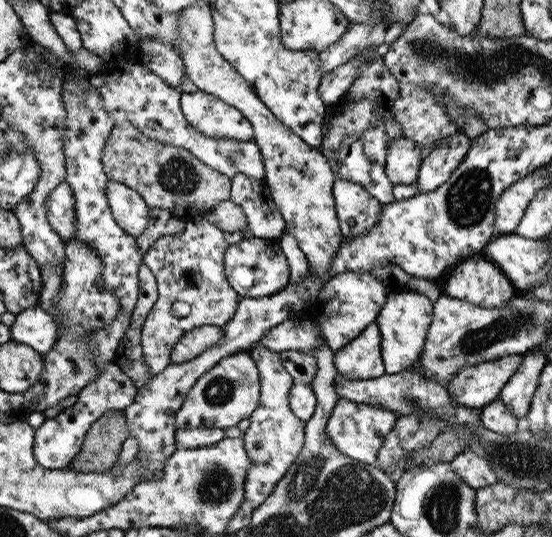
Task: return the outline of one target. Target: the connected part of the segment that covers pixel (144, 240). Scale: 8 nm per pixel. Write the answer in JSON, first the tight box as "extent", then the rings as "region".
{"extent":[135,208,186,256],"region":[[[150,208],[148,227],[144,229],[140,237],[135,238],[142,256],[146,256],[150,246],[160,237],[183,232],[186,225],[184,220],[177,218],[170,210]]]}

